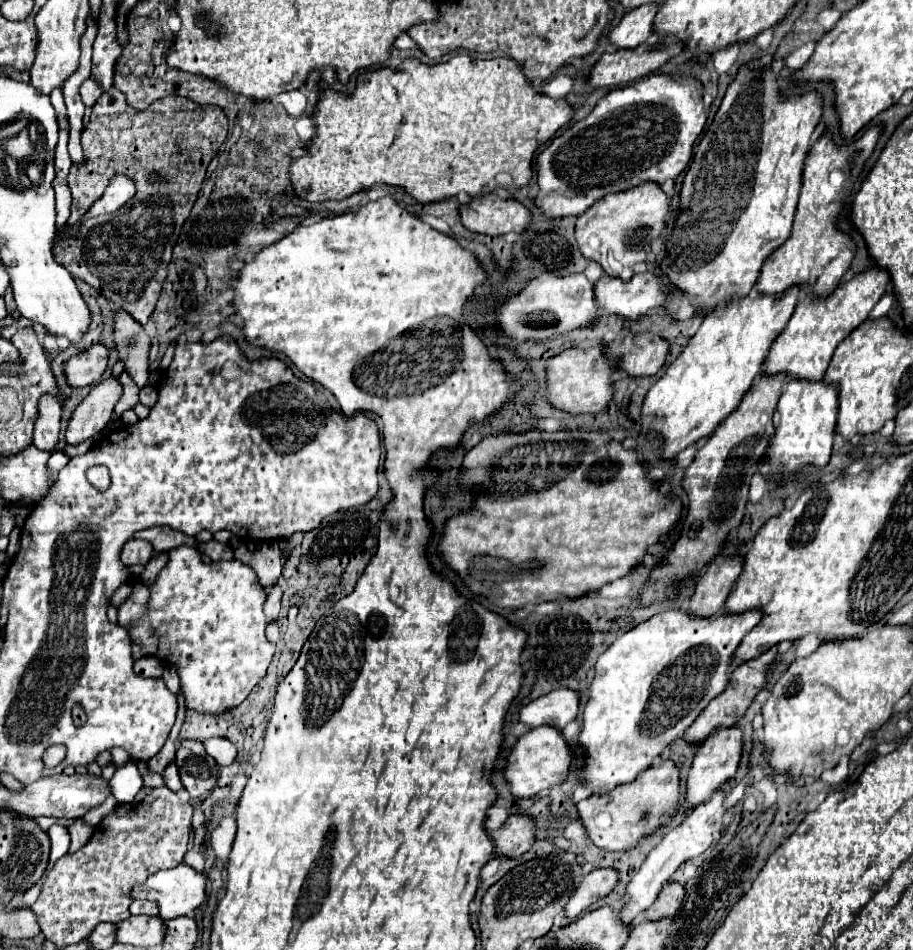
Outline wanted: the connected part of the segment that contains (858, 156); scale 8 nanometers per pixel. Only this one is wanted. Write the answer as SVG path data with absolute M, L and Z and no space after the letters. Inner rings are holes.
M876 124L868 128L862 138L852 140L848 144L836 144L832 138L832 132L826 132L818 138L818 142L812 146L806 162L804 162L804 174L802 174L802 192L798 200L798 210L792 226L790 238L764 262L760 278L756 282L758 290L764 294L778 294L794 284L808 284L810 292L828 296L844 276L844 272L850 268L850 262L854 258L854 250L850 248L852 238L838 230L838 214L844 208L844 202L854 186L854 182L860 178L864 164L872 156L880 136L884 132L884 124ZM832 170L842 170L846 180L842 188L834 188L828 182L828 174Z

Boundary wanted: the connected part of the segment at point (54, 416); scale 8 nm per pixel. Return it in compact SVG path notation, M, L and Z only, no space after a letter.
M52 396L40 398L40 416L34 428L34 446L46 452L54 452L60 436L60 404Z

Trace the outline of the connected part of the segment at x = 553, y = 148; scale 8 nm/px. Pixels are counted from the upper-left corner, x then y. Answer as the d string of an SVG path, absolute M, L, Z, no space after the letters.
M650 74L630 86L624 86L624 88L616 88L612 90L608 96L604 96L596 108L580 122L576 122L574 126L570 126L568 130L564 130L558 138L552 140L552 144L538 156L538 186L540 186L540 192L536 194L536 204L550 216L550 218L562 218L562 216L580 216L582 212L586 212L594 200L600 200L604 198L606 194L610 192L620 192L620 190L628 190L628 188L634 188L642 182L658 182L658 184L664 184L666 180L672 180L676 178L678 174L682 174L694 154L694 144L698 140L698 136L702 134L704 126L706 126L706 110L704 110L704 102L702 102L702 94L704 94L704 88L702 88L702 82L694 76L684 76L684 74Z

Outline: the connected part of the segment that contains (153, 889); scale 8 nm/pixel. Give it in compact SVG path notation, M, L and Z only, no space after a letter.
M180 864L172 870L160 870L152 874L144 884L132 890L132 896L140 900L156 900L160 906L160 916L164 920L172 920L176 916L190 916L196 908L200 908L208 898L206 886L208 886L208 876L204 872L196 872L192 866Z

